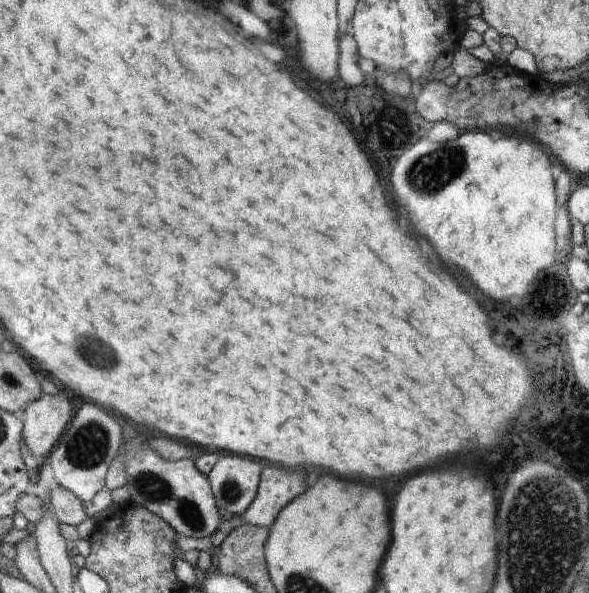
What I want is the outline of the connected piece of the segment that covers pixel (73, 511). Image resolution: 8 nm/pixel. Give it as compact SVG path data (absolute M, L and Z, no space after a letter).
M60 485L52 489L47 500L50 501L55 517L61 523L77 526L87 518L84 513L85 508L82 506L82 500Z

